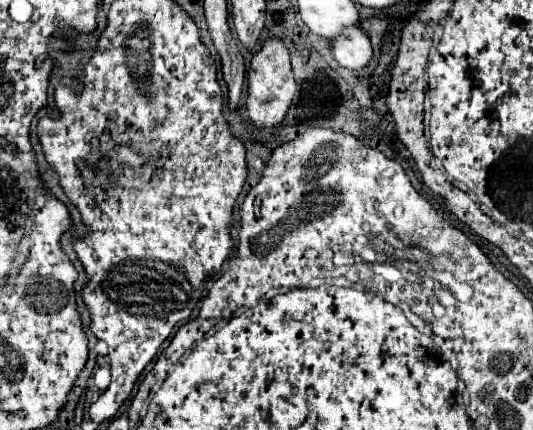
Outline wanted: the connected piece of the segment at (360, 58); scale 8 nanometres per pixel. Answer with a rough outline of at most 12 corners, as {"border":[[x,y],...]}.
{"border":[[359,26],[333,40],[335,60],[363,70],[373,58],[369,36]]}

